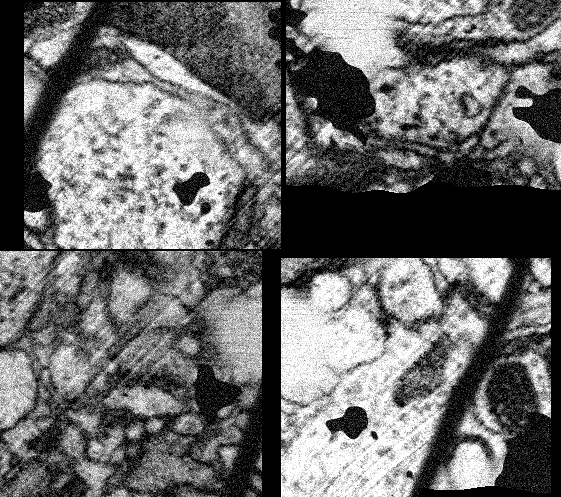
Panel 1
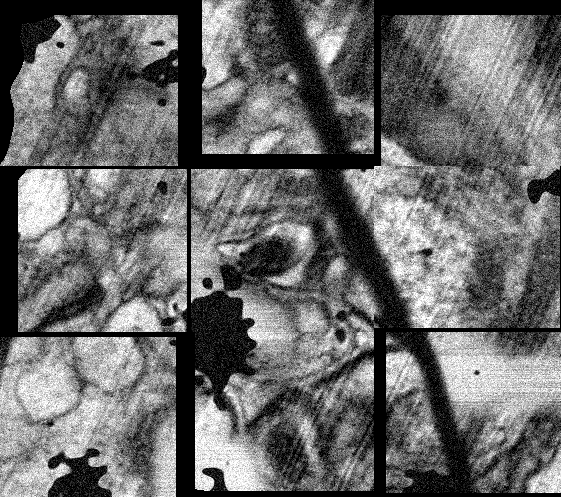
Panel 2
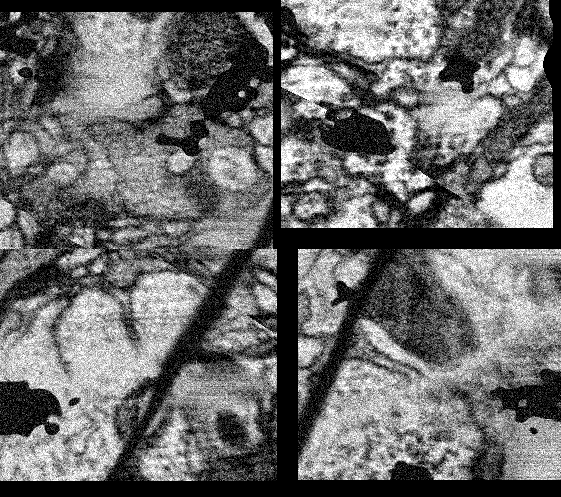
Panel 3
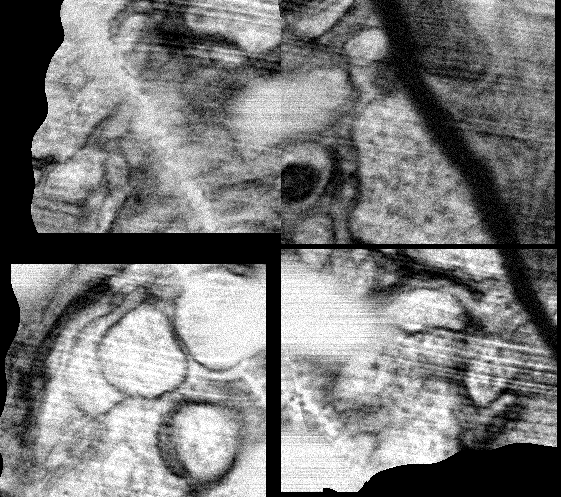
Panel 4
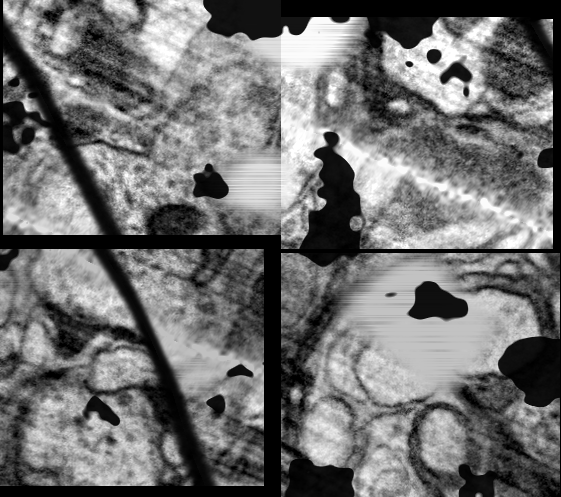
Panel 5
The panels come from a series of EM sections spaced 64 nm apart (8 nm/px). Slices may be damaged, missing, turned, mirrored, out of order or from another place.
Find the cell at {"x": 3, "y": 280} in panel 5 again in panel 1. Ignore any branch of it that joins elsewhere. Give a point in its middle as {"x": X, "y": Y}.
{"x": 544, "y": 268}

